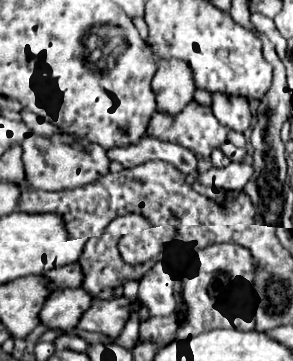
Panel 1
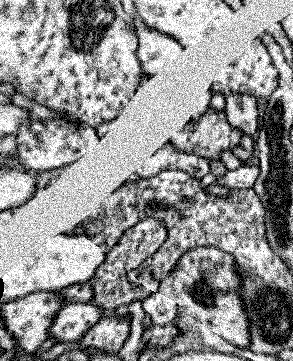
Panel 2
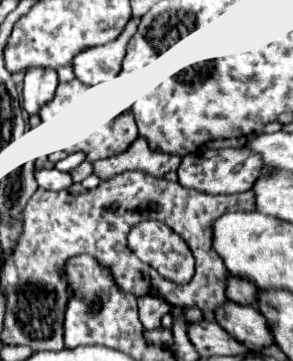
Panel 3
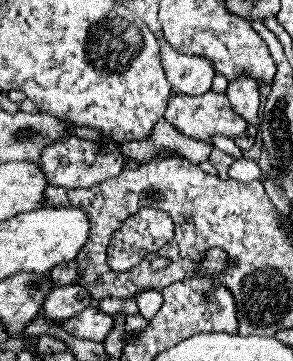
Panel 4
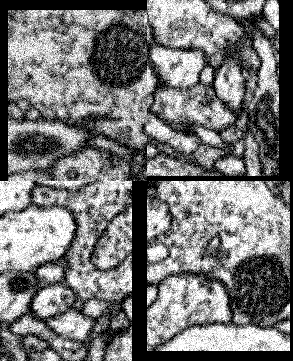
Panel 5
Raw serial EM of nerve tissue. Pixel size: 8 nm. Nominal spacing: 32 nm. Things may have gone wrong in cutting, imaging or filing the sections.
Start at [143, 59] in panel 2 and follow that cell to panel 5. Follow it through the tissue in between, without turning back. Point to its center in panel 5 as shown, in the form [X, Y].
[177, 68]

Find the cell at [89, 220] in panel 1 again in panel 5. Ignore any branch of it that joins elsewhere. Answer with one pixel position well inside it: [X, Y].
[260, 259]

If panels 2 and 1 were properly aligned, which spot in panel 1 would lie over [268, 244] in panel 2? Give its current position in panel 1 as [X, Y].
[280, 237]

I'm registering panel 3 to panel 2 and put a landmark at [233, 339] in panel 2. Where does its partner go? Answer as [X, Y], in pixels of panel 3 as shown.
[73, 341]

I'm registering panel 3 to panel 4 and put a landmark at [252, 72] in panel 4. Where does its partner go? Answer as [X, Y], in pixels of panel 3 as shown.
[29, 56]

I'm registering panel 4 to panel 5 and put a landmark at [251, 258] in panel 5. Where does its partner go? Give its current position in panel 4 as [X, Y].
[255, 268]

